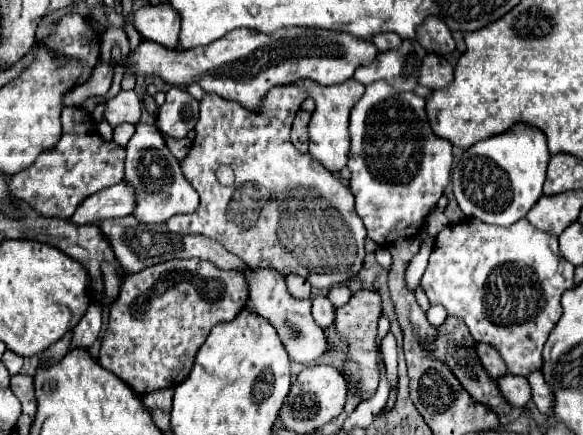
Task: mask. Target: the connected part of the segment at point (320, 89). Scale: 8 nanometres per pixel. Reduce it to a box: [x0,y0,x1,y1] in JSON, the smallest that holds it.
[293,79,365,173]

